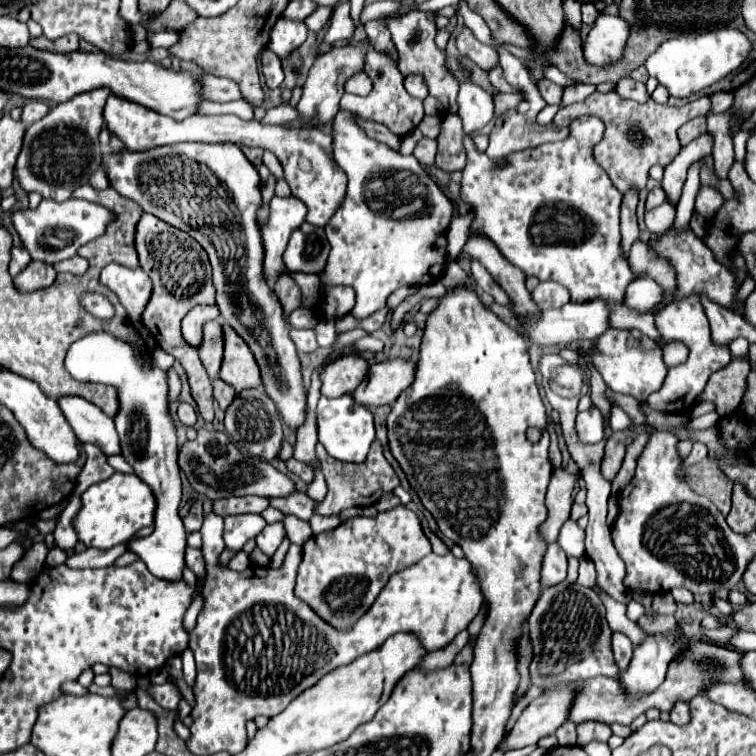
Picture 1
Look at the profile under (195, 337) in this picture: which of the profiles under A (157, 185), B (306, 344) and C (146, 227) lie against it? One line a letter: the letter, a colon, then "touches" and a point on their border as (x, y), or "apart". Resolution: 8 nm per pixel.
A: touches (219, 310)
B: apart
C: touches (182, 321)

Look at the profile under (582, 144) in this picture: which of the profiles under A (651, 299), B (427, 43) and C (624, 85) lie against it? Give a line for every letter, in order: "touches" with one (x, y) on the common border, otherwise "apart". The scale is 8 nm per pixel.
A: touches (625, 289)
B: touches (456, 98)
C: apart

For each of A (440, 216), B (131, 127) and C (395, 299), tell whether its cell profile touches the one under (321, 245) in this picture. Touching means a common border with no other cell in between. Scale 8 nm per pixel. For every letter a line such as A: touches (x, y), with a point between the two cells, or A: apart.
A: touches (329, 249)
B: touches (314, 224)
C: apart

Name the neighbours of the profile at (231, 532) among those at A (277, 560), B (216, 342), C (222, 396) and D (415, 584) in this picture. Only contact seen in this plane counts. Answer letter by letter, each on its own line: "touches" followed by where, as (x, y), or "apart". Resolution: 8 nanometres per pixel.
A: apart
B: apart
C: apart
D: touches (222, 533)

